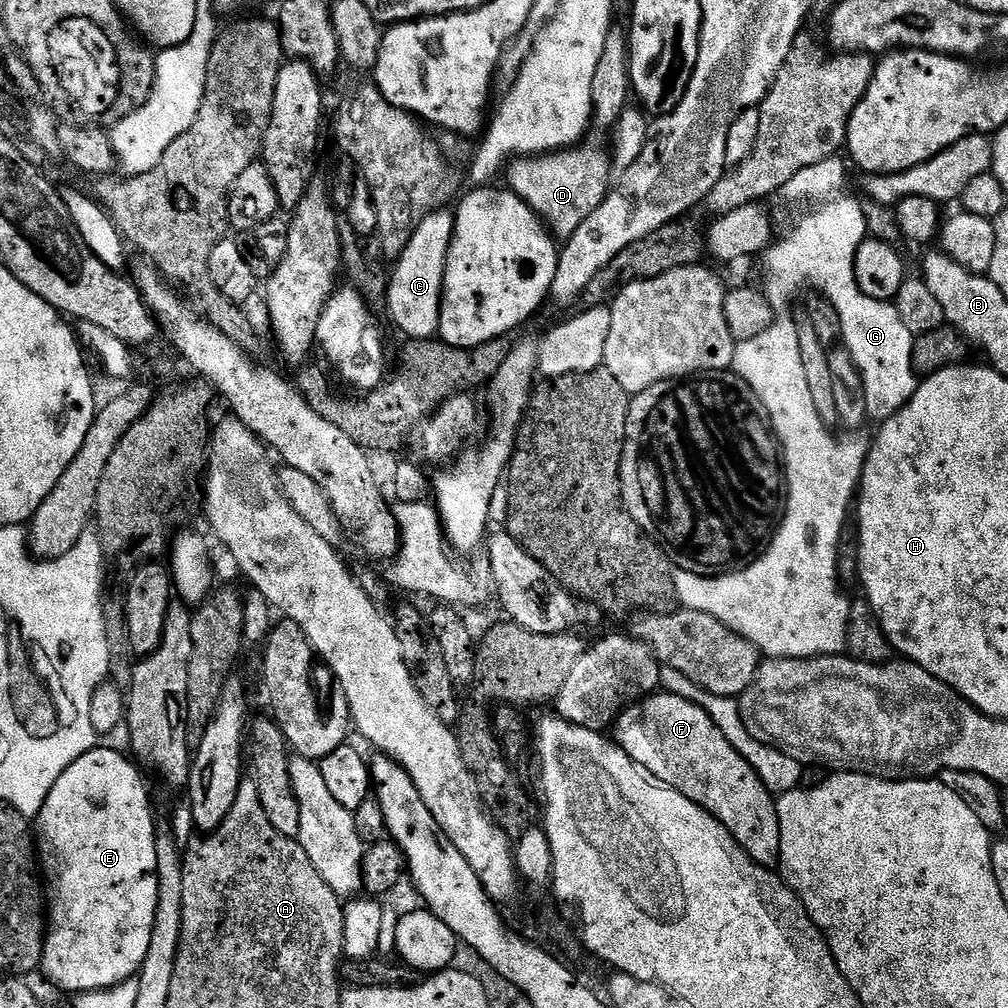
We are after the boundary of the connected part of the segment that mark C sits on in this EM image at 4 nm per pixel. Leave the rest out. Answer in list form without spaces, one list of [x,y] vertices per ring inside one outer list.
[[[433,210],[417,224],[408,238],[408,245],[399,253],[400,262],[391,271],[387,313],[405,332],[408,340],[431,340],[439,333],[441,305],[444,303],[444,275],[456,217],[452,212]]]

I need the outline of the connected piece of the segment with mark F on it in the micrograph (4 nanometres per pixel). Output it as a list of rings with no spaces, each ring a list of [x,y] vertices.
[[[665,691],[645,696],[617,716],[614,739],[638,766],[646,766],[667,788],[678,790],[726,826],[754,863],[771,869],[779,865],[780,823],[773,793],[697,704]]]

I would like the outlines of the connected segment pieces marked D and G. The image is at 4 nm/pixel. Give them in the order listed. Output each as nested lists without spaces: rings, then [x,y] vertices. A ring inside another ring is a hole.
[[[584,146],[544,154],[539,158],[520,158],[507,169],[507,187],[536,211],[548,231],[556,238],[573,236],[578,226],[582,226],[582,222],[586,222],[586,218],[590,218],[590,214],[594,214],[594,210],[604,204],[610,191],[608,175],[613,165],[609,153],[607,156],[596,148],[580,147]]]
[[[836,200],[802,217],[792,232],[763,253],[762,293],[773,313],[780,314],[791,306],[792,299],[804,287],[824,292],[823,299],[836,309],[840,319],[842,344],[856,363],[869,413],[896,414],[912,399],[918,387],[918,373],[912,366],[914,338],[910,330],[906,330],[902,318],[898,318],[895,303],[870,298],[862,294],[858,286],[856,251],[868,235],[866,213],[852,200]]]

